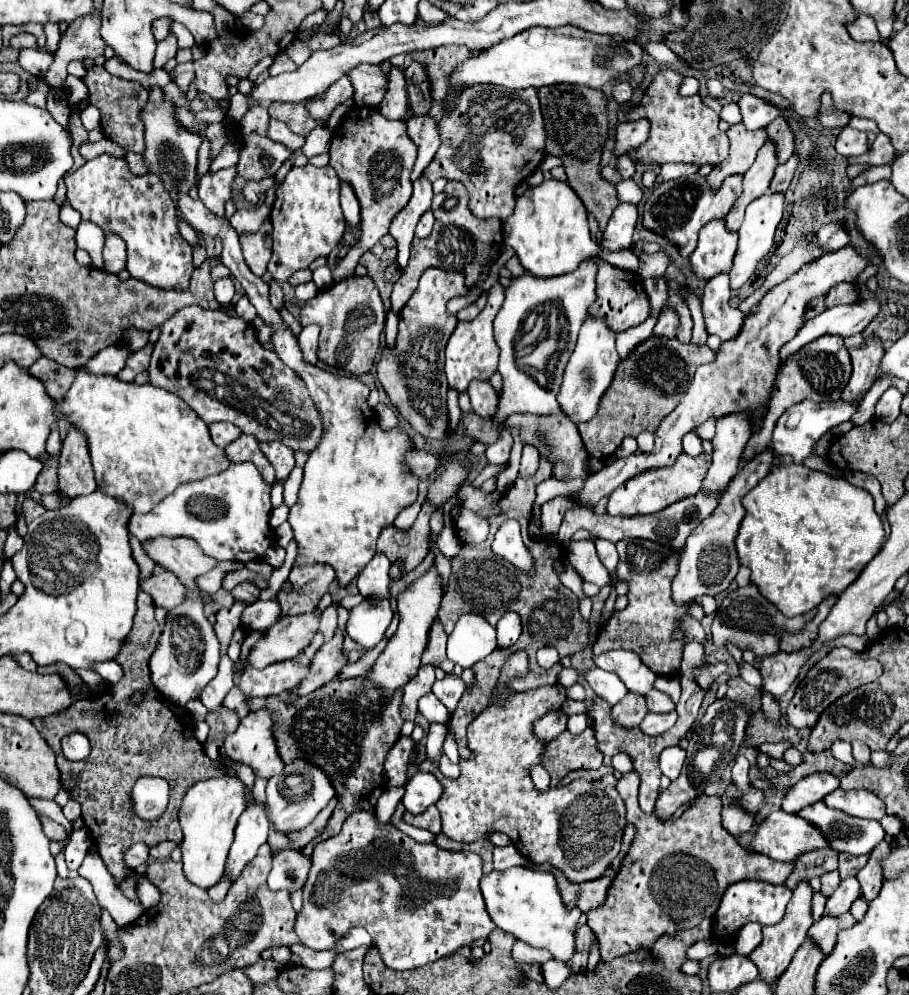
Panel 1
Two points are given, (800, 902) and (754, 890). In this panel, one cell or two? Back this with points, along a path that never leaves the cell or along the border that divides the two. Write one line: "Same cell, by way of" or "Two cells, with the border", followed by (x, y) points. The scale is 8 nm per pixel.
Two cells, with the border (762, 926), (774, 925), (785, 916), (789, 901), (792, 897), (792, 890)

